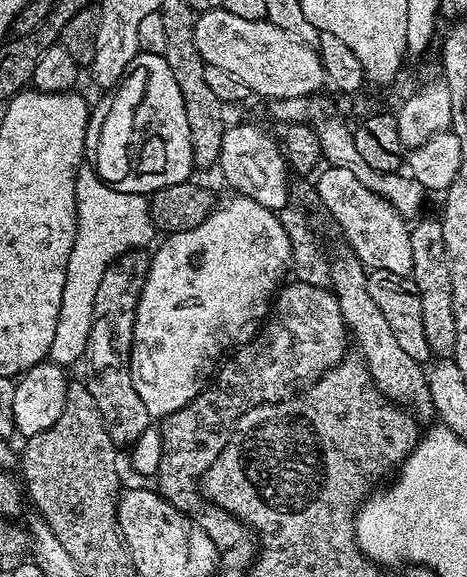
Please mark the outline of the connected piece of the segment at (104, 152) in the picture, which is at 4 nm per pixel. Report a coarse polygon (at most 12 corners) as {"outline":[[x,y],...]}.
{"outline":[[139,51],[93,167],[146,196],[195,171],[165,56]]}

